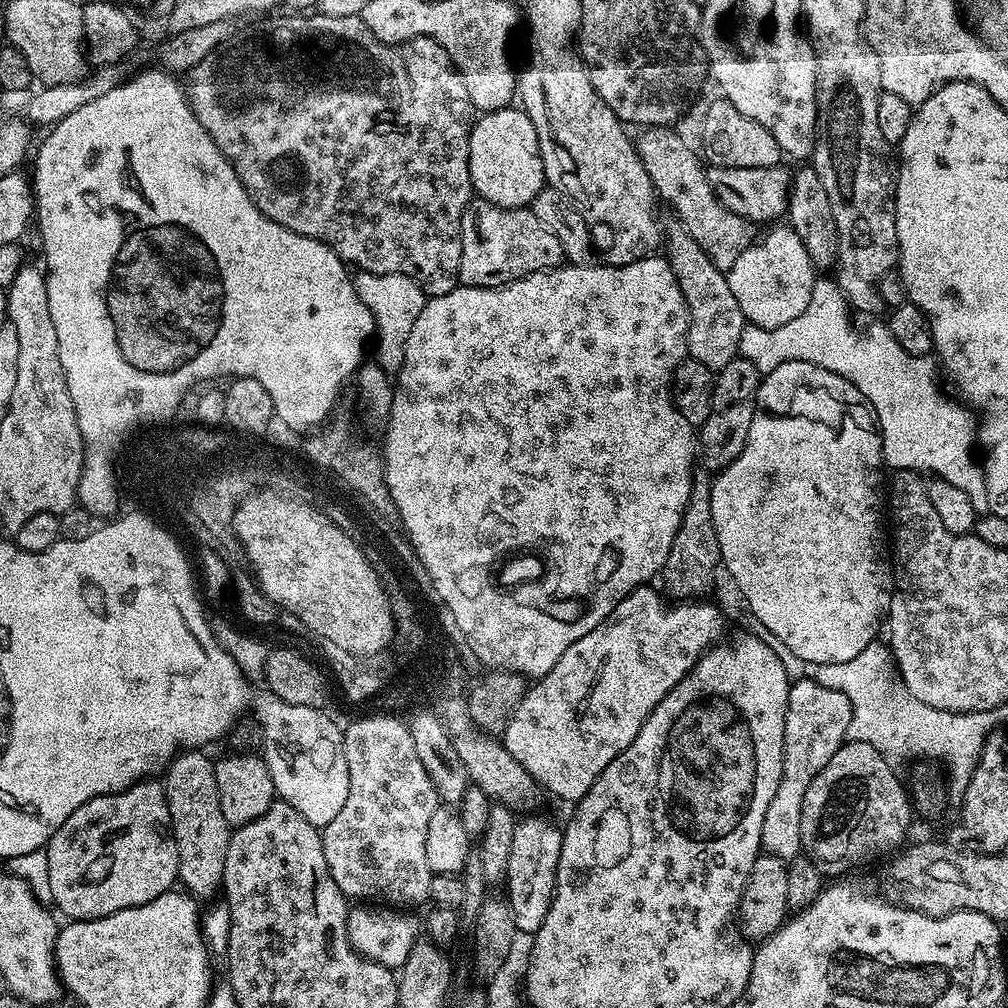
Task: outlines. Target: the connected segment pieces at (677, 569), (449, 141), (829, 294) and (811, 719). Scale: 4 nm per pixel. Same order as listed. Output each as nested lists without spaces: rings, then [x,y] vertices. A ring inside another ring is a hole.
[[[704,470],[697,471],[692,477],[690,498],[686,502],[686,510],[682,514],[682,522],[678,526],[678,534],[674,534],[674,542],[670,554],[662,569],[664,576],[663,591],[676,602],[700,602],[712,592],[716,584],[716,568],[721,567],[718,534],[714,534],[714,514],[710,514],[710,494],[712,480]]]
[[[287,14],[288,16],[269,15],[269,20],[260,20],[257,24],[252,24],[249,28],[233,31],[232,36],[226,38],[214,50],[210,50],[210,54],[206,54],[206,58],[202,58],[202,62],[198,62],[198,66],[194,66],[186,73],[186,95],[188,105],[192,107],[193,114],[198,118],[198,122],[202,122],[202,126],[206,130],[206,134],[210,134],[210,138],[214,138],[214,146],[218,146],[218,150],[222,150],[222,154],[230,163],[233,170],[236,171],[236,177],[242,182],[242,186],[246,190],[246,194],[254,202],[254,206],[258,206],[258,210],[262,214],[266,214],[266,218],[270,218],[274,222],[278,222],[278,226],[286,226],[286,230],[294,230],[294,234],[302,234],[306,238],[314,238],[318,242],[322,242],[326,246],[330,246],[330,250],[334,250],[340,255],[341,260],[353,269],[362,272],[373,272],[374,274],[402,274],[409,276],[411,280],[416,281],[429,297],[445,296],[450,290],[454,290],[458,286],[460,279],[460,263],[462,262],[462,238],[460,237],[460,223],[462,222],[462,214],[468,209],[468,204],[474,199],[472,191],[472,179],[470,178],[470,134],[474,117],[478,110],[470,102],[470,90],[468,89],[468,81],[464,79],[464,73],[452,63],[450,54],[439,44],[434,42],[428,36],[419,36],[413,40],[407,40],[404,44],[387,44],[378,38],[374,38],[374,34],[370,34],[370,26],[366,26],[366,22],[359,16],[346,16],[338,18],[334,16],[322,16],[319,14]]]
[[[817,279],[810,306],[786,326],[762,328],[745,323],[739,355],[754,362],[766,374],[784,362],[814,362],[850,382],[865,401],[872,403],[880,423],[880,448],[892,470],[932,472],[933,477],[958,486],[977,514],[988,512],[988,495],[983,467],[972,457],[974,416],[963,403],[940,393],[932,377],[929,357],[906,354],[887,326],[859,332],[852,325],[853,313],[835,279]]]
[[[806,679],[797,680],[789,687],[782,778],[778,790],[774,790],[774,798],[770,798],[770,806],[766,806],[766,818],[762,818],[760,846],[765,853],[785,862],[801,855],[802,798],[806,798],[806,786],[814,782],[822,766],[826,766],[846,742],[851,717],[850,698],[838,690],[830,690],[816,680]]]

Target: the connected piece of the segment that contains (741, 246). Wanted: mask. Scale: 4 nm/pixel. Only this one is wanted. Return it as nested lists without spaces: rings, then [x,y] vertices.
[[[652,126],[638,136],[638,151],[646,166],[646,174],[650,174],[652,187],[661,201],[672,204],[677,212],[679,223],[706,250],[710,262],[722,270],[727,270],[738,262],[738,254],[746,250],[754,242],[752,236],[753,221],[734,214],[716,197],[708,181],[706,164],[703,159],[668,126]]]

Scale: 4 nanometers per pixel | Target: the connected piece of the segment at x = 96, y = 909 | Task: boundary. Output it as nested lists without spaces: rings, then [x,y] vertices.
[[[145,778],[126,790],[115,792],[112,796],[99,796],[93,800],[86,801],[82,806],[78,806],[78,810],[74,810],[74,814],[70,814],[70,818],[66,818],[66,822],[62,822],[62,826],[58,826],[56,833],[49,838],[46,851],[48,854],[48,869],[50,870],[51,903],[53,905],[56,904],[57,909],[55,908],[55,911],[61,917],[63,917],[62,915],[68,916],[64,918],[72,922],[77,920],[97,920],[103,916],[114,914],[123,908],[137,908],[146,902],[154,902],[154,898],[158,898],[163,892],[173,891],[180,875],[178,870],[178,850],[172,837],[172,819],[170,818],[168,803],[164,797],[164,785],[156,778]]]

